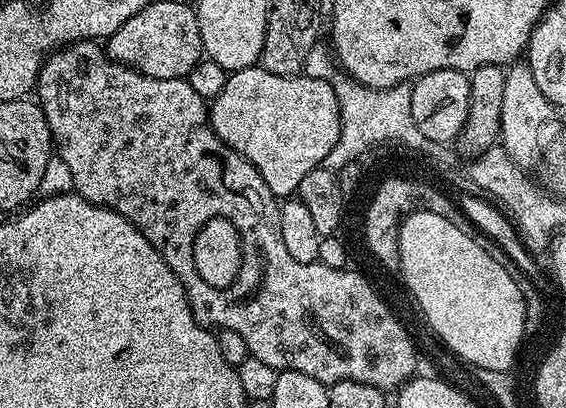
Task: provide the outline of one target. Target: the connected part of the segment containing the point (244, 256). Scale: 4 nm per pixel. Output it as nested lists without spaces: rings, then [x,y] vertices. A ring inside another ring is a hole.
[[[97,40],[73,41],[70,45],[63,45],[61,49],[49,54],[42,62],[36,82],[36,100],[44,111],[44,119],[57,157],[64,159],[64,162],[68,163],[68,171],[72,171],[73,192],[85,201],[91,201],[93,205],[102,205],[105,209],[124,215],[124,219],[132,222],[147,237],[152,247],[156,247],[158,254],[166,260],[168,267],[172,267],[176,279],[180,279],[190,309],[201,325],[216,325],[214,327],[236,331],[247,343],[249,356],[277,371],[291,369],[300,371],[300,375],[312,375],[312,379],[327,387],[335,385],[338,381],[355,381],[368,383],[383,391],[394,391],[415,376],[420,363],[411,357],[407,335],[402,333],[395,320],[391,320],[390,313],[387,313],[390,305],[383,296],[360,279],[356,270],[328,267],[319,260],[312,263],[296,263],[296,259],[288,255],[284,248],[284,239],[280,235],[279,198],[275,197],[268,183],[260,179],[260,171],[252,167],[249,159],[241,157],[235,149],[228,147],[210,128],[207,102],[200,95],[196,95],[196,91],[192,91],[189,80],[181,77],[152,79],[148,75],[136,72],[128,65],[114,61]]]

